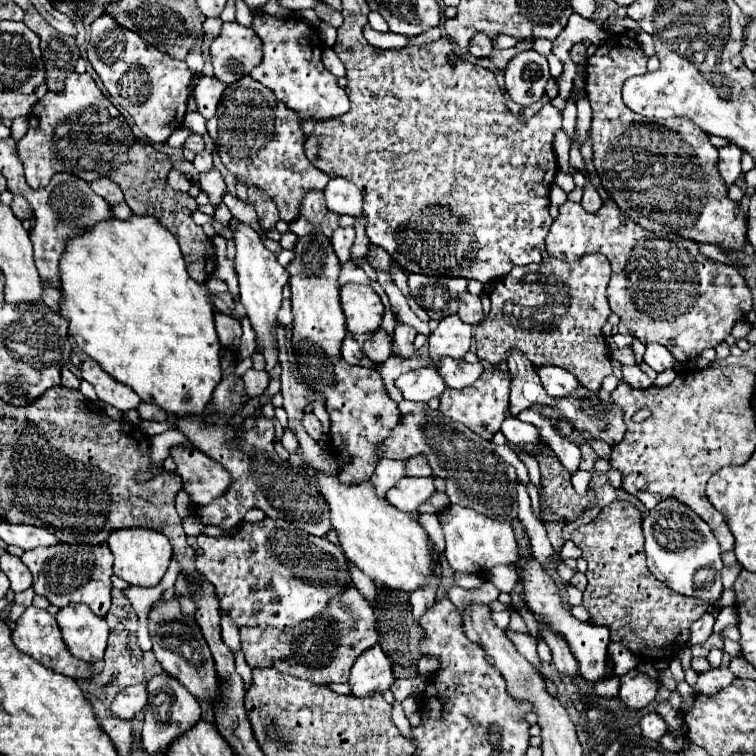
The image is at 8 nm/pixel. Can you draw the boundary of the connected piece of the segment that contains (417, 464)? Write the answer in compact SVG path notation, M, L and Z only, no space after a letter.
M421 454L411 458L407 464L407 476L431 476L431 466Z

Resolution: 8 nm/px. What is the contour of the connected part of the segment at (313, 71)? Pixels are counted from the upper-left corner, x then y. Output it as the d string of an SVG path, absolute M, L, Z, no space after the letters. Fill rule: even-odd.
M255 14L253 30L263 40L263 62L251 70L251 76L263 86L271 88L279 102L287 104L303 118L315 116L317 120L341 116L349 110L349 98L345 90L321 62L323 42L313 26L307 26L299 18L277 20L269 14Z

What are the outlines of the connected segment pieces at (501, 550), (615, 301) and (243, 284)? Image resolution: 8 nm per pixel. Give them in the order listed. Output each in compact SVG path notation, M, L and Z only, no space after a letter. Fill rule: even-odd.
M451 504L439 514L439 522L445 532L445 556L455 572L483 574L499 564L515 564L519 560L519 544L511 522L495 522L487 514L479 514L471 508Z
M565 202L559 208L559 218L553 222L545 244L547 252L561 262L577 262L589 252L601 252L603 256L607 256L613 266L611 282L607 286L607 300L611 312L615 312L643 344L663 344L669 348L675 360L681 362L689 362L701 356L705 348L715 348L719 342L723 342L725 336L731 332L735 320L745 318L753 304L749 286L745 284L737 268L703 256L693 240L681 236L657 236L655 232L643 230L637 222L631 222L631 218L623 214L613 202L603 204L603 208L593 214L585 212L581 204Z
M239 224L233 230L233 238L235 238L235 272L239 276L239 292L241 292L241 304L247 310L247 316L251 320L251 326L255 330L255 342L257 342L257 350L263 354L265 358L265 372L271 372L275 366L279 366L279 346L275 346L275 326L277 326L277 312L281 306L281 290L283 284L287 284L289 274L287 270L277 262L275 254L271 254L259 234L247 226L247 224Z

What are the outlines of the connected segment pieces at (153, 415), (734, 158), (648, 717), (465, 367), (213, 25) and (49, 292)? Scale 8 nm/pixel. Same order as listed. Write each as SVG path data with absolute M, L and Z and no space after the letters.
M145 402L139 404L137 412L139 412L141 422L143 420L155 420L155 422L165 422L167 420L167 414L163 414L157 406L151 406L151 404L145 404Z
M737 146L719 148L719 174L727 188L731 188L741 176L741 150Z
M657 712L645 714L645 716L639 720L639 728L641 728L643 736L649 738L649 740L659 740L659 738L667 732L665 720L663 720Z
M443 358L437 372L445 378L445 384L449 388L467 388L471 386L485 370L479 362L469 364L465 360L451 360L451 358Z
M219 17L206 18L205 22L203 23L204 40L202 45L202 56L204 60L209 60L211 58L209 49L212 42L219 35L222 24L223 22Z
M45 284L43 302L51 308L51 312L55 312L55 314L59 314L59 312L61 312L61 294L59 294L59 290L57 290L57 288L53 288L53 286L47 286L47 284Z

